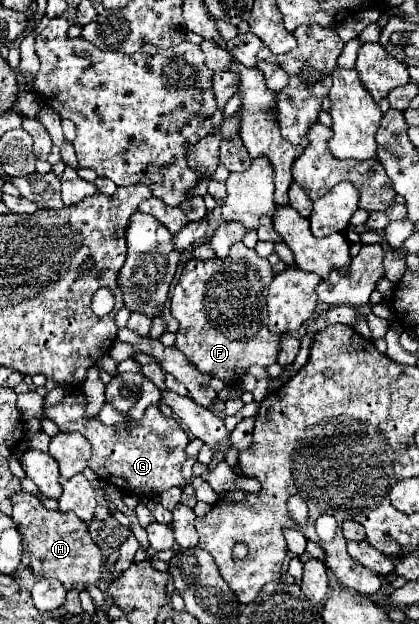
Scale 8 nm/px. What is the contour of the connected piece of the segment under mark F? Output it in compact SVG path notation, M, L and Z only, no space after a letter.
M237 242L225 260L221 258L189 260L179 276L179 282L171 298L171 314L181 326L177 332L175 346L201 372L213 374L215 378L223 378L229 384L237 384L241 376L247 374L247 368L253 364L269 366L277 362L281 336L271 334L267 328L267 290L271 280L273 280L271 264L265 258L261 258L255 250L249 250L243 242Z

